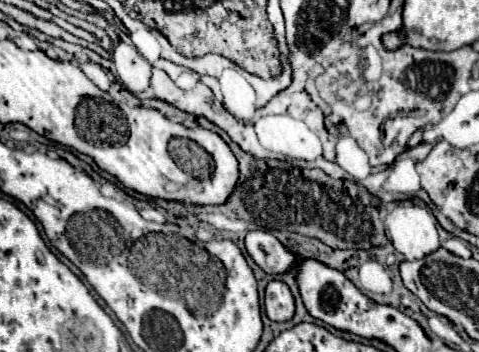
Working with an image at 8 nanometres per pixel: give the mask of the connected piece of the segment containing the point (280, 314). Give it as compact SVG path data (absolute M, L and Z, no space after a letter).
M269 281L265 289L265 313L271 321L289 321L295 315L295 299L283 281Z

